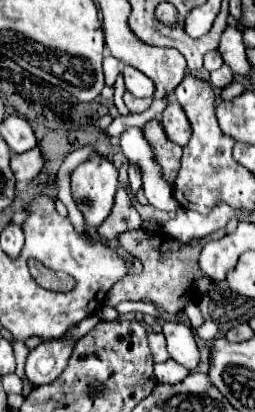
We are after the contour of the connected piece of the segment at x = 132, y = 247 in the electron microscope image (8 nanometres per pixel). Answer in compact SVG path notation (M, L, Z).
M128 230L128 232L120 234L118 242L120 242L122 250L136 256L142 262L144 270L140 276L126 276L120 282L116 282L106 296L106 304L116 306L124 300L134 300L134 302L146 300L146 302L156 304L158 308L162 308L168 314L178 314L186 304L184 294L194 286L194 282L198 278L204 278L204 274L200 274L200 270L196 270L196 258L198 258L202 246L190 248L186 244L172 242L172 238L168 238L164 232L160 232L152 240L148 240L142 230Z

